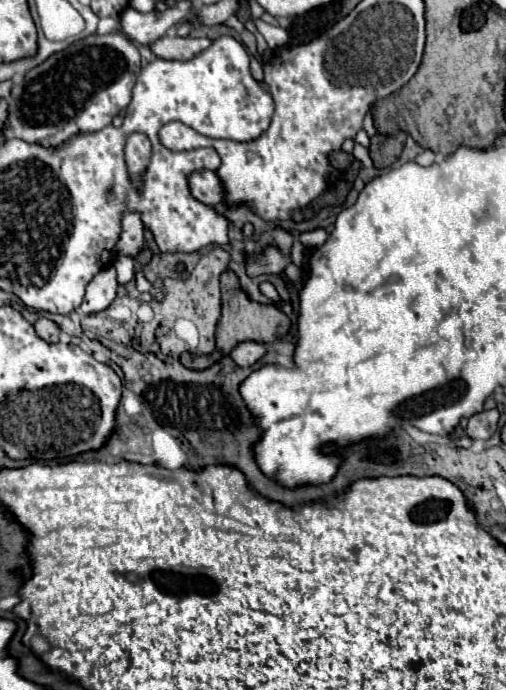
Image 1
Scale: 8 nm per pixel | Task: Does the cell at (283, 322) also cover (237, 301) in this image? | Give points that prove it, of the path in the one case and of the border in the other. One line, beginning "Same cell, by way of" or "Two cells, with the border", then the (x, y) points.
Same cell, by way of (257, 319)

